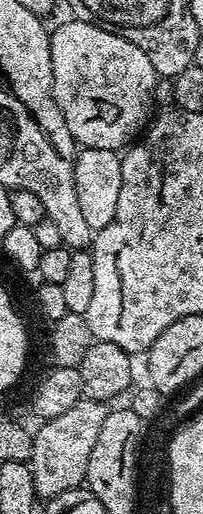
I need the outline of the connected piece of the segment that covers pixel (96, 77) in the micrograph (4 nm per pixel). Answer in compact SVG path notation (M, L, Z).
M73 17L67 20L67 23L50 31L52 85L57 114L62 114L66 131L78 142L79 148L118 151L125 148L147 126L151 118L150 106L154 103L154 82L159 82L160 76L154 71L152 61L148 61L144 49L136 49L132 41Z

